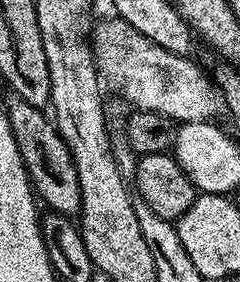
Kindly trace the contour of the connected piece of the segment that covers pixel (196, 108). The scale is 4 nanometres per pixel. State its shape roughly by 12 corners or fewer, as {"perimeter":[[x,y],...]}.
{"perimeter":[[120,18],[89,37],[131,106],[185,124],[224,111],[218,85]]}

